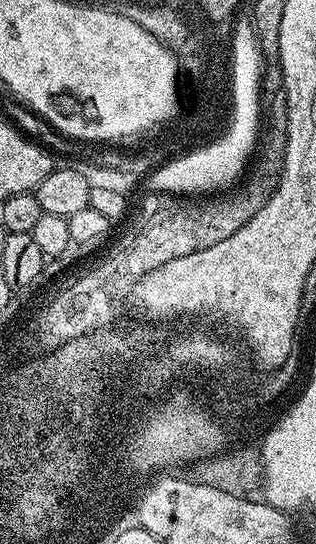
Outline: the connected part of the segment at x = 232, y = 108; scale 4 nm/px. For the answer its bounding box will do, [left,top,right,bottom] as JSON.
[146,16,264,195]

